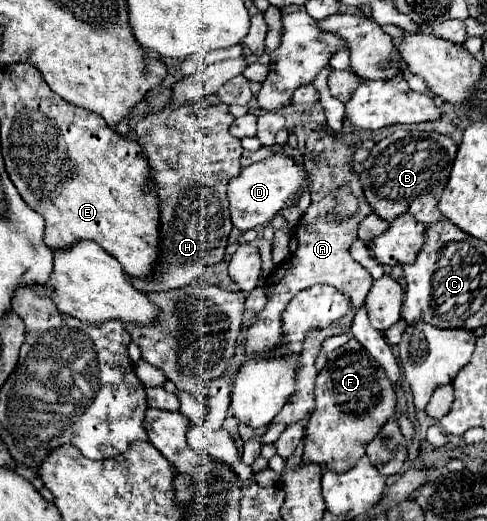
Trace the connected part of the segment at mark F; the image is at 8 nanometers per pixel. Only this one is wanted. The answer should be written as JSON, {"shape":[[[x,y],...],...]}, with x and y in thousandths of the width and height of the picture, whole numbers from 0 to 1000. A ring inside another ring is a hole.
{"shape":[[[721,649],[708,664],[676,679],[676,695],[647,733],[647,772],[643,798],[626,818],[622,887],[667,891],[688,906],[713,906],[721,891],[749,875],[749,856],[811,795],[815,760],[811,741],[799,733],[782,702],[733,653]]]}

